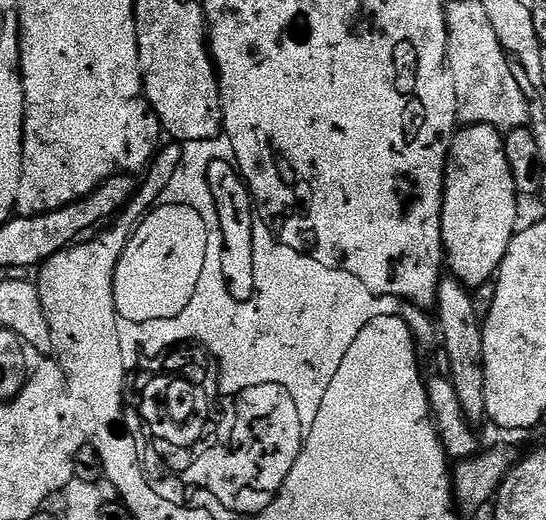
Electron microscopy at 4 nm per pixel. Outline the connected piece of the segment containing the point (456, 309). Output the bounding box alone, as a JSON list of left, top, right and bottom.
[436,279,487,426]

